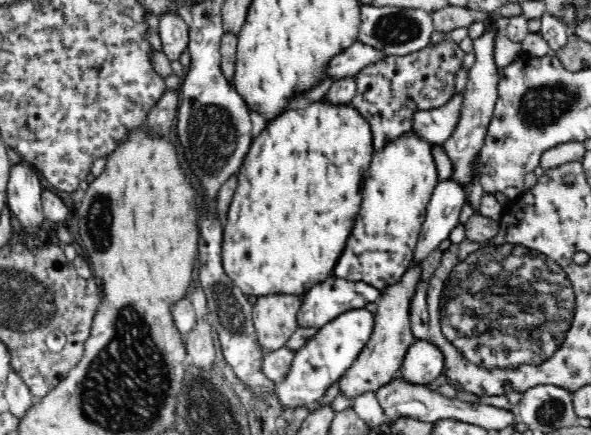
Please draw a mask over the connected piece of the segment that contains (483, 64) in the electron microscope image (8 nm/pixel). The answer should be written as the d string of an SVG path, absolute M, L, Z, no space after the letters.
M499 29L485 30L481 36L472 41L474 61L467 73L467 85L461 93L459 117L453 133L441 144L443 151L453 162L453 178L459 180L463 188L471 177L473 164L469 163L473 161L475 155L478 157L498 98L499 70L501 69L495 64L495 37L498 32Z

